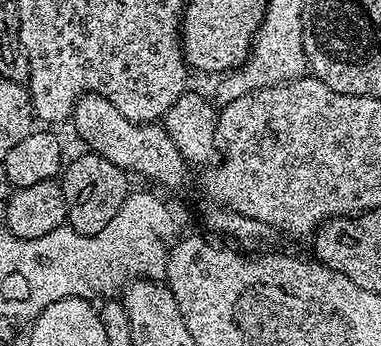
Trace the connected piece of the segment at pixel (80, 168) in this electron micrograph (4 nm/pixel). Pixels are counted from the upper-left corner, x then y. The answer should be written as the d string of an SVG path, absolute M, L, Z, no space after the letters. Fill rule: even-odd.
M90 150L84 153L84 156L77 157L72 164L70 161L62 169L61 183L67 207L67 224L74 232L95 236L105 230L105 226L109 226L109 218L113 218L113 214L121 210L129 191L129 176L122 168L113 166L113 162L109 162L104 156Z

